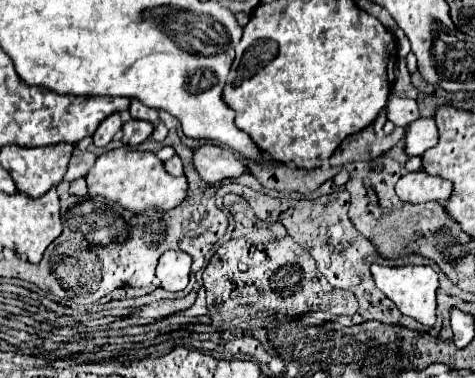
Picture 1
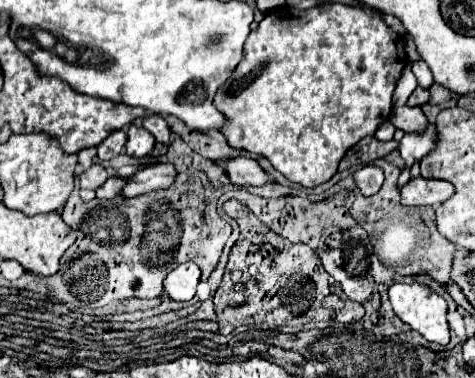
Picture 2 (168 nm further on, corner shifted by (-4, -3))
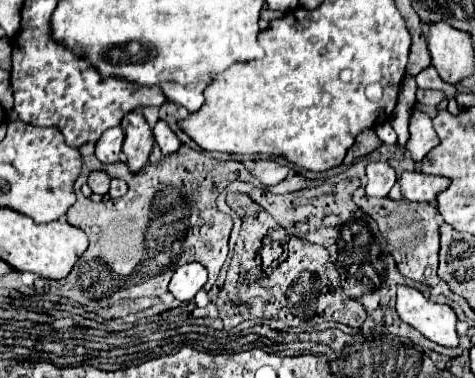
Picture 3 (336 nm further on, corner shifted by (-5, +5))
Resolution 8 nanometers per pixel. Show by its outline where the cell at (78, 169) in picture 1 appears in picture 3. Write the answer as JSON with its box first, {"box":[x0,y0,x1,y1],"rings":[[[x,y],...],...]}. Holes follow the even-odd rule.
{"box":[87,172,111,196],"rings":[[[91,172],[87,184],[89,184],[89,188],[93,190],[93,194],[105,196],[107,190],[109,190],[109,182],[111,182],[111,178],[109,178],[105,172]]]}

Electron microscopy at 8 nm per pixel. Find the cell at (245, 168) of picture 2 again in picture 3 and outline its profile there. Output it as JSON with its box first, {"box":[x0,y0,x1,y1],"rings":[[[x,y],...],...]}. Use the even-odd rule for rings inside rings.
{"box":[251,160,291,186],"rings":[[[257,160],[253,164],[253,168],[251,168],[251,174],[257,176],[267,186],[273,186],[273,184],[283,182],[289,176],[289,172],[291,172],[289,166],[279,164],[275,160]]]}

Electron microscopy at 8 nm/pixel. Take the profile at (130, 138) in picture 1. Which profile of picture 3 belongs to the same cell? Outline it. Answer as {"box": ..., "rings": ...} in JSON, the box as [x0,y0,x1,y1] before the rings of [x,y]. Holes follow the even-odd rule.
{"box":[121,110,155,174],"rings":[[[133,110],[129,112],[123,120],[121,120],[121,128],[125,132],[125,140],[123,140],[123,154],[127,158],[129,170],[133,174],[137,174],[145,164],[149,164],[149,154],[151,148],[155,144],[153,138],[153,130],[151,126],[145,122],[141,110]]]}

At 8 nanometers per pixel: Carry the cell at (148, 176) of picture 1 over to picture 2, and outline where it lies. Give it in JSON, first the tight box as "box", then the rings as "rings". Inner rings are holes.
{"box":[95,176,128,198],"rings":[[[110,176],[98,190],[95,191],[96,198],[114,198],[120,196],[120,192],[124,190],[128,178],[118,178],[118,176]]]}

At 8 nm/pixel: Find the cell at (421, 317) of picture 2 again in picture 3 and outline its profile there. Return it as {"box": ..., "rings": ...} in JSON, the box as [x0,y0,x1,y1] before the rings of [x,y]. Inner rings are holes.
{"box":[397,286,459,348],"rings":[[[399,286],[397,290],[397,314],[403,322],[419,330],[435,344],[455,348],[459,336],[455,330],[457,316],[451,306],[435,304],[427,300],[417,288]]]}

